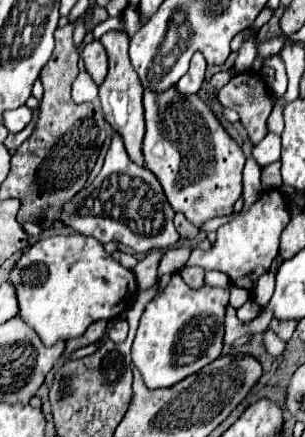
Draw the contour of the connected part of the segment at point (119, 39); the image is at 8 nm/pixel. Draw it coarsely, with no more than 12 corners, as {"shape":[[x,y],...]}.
{"shape":[[123,30],[101,36],[109,74],[99,86],[105,120],[145,168],[143,86]]}

